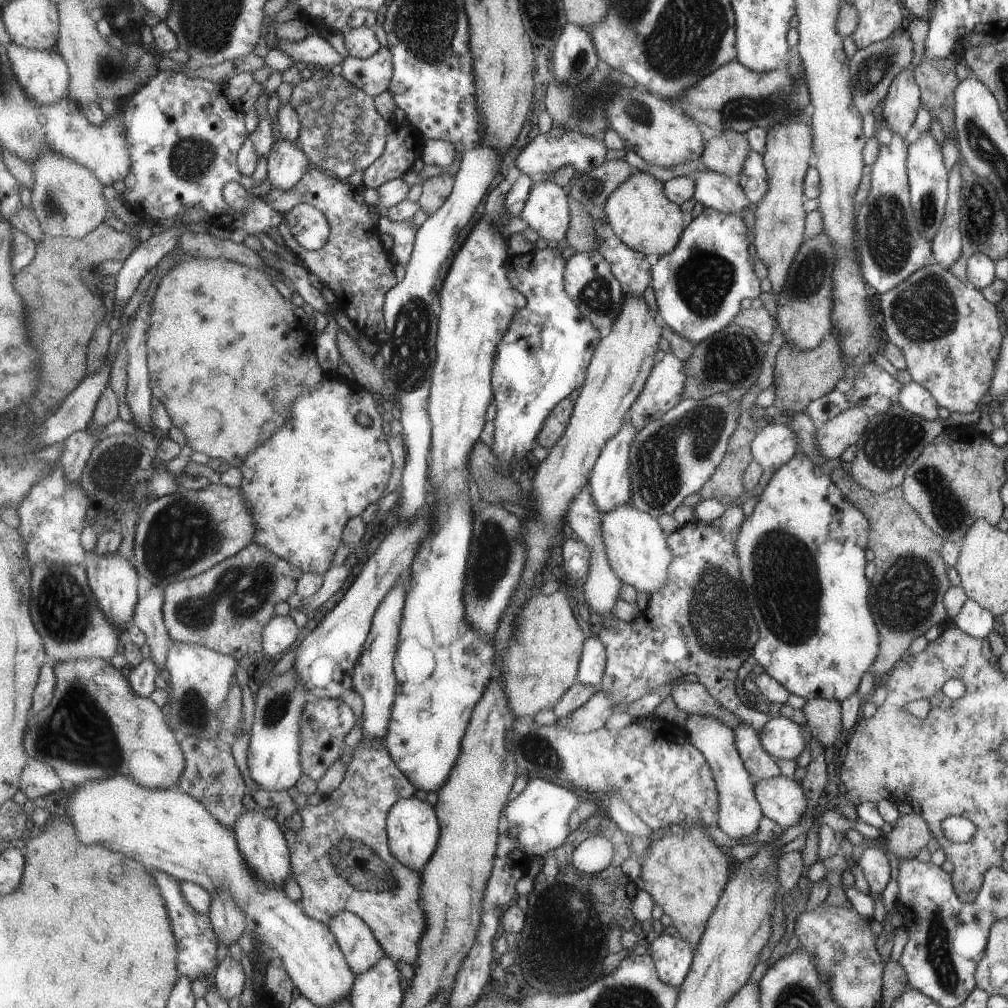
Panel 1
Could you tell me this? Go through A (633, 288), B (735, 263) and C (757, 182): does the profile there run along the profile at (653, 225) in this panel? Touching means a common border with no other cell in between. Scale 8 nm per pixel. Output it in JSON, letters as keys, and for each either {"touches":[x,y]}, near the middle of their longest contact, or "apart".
{"A":{"touches":[634,249]},"B":{"touches":[678,240]},"C":"apart"}

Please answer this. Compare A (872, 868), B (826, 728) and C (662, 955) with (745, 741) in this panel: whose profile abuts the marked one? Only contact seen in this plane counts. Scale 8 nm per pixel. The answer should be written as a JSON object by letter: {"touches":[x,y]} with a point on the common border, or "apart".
{"A":"apart","B":"apart","C":"apart"}

